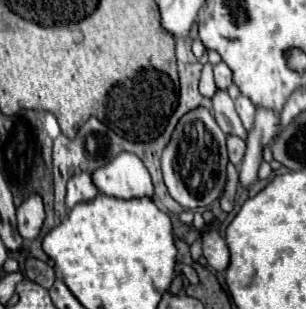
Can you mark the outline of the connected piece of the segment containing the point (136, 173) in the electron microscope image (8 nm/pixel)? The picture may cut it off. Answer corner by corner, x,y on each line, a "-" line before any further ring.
124,152
118,154
108,166
102,166
92,172
92,184
98,192
116,198
140,198
154,196
152,180
136,154

